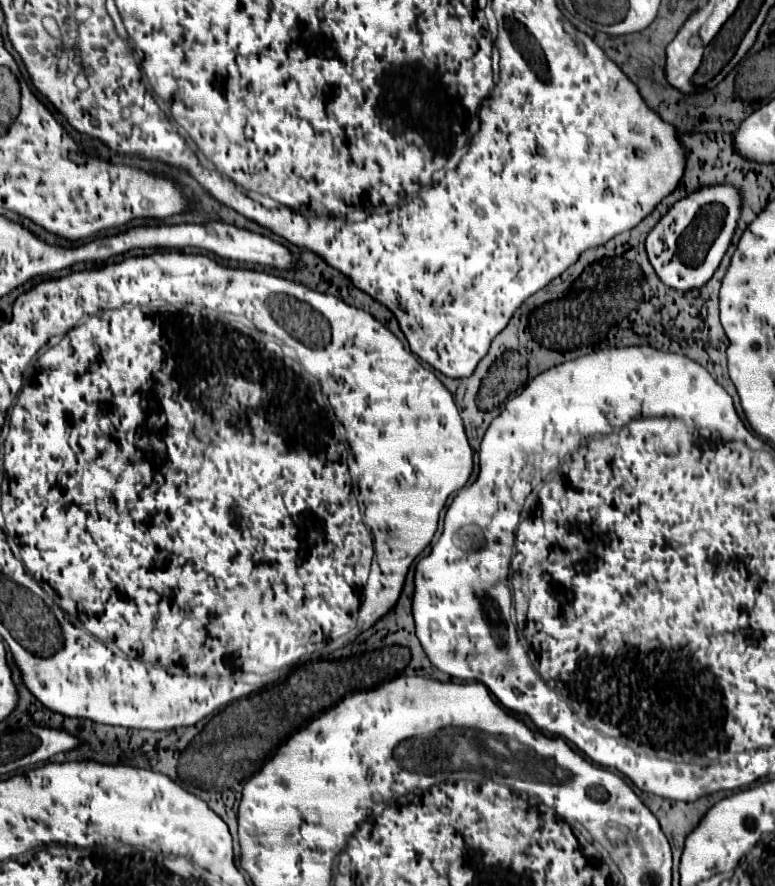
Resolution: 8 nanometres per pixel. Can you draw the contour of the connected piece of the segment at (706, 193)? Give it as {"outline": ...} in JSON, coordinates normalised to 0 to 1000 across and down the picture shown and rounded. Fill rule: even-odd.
{"outline":[[[942,208],[906,210],[875,226],[834,269],[834,287],[849,314],[877,330],[906,325],[929,300],[957,239],[955,214]]]}

